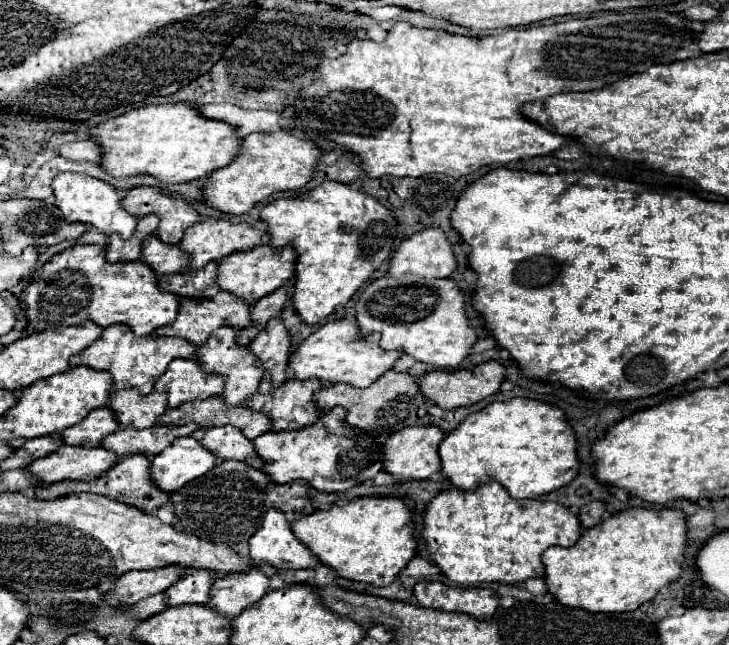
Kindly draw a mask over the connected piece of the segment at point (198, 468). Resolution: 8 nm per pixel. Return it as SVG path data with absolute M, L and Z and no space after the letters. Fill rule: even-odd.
M193 436L175 438L173 444L151 460L151 478L165 492L177 492L187 482L207 474L217 464L217 456Z

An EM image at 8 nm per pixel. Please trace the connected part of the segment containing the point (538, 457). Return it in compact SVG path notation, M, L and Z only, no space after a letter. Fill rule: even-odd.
M511 398L507 402L493 402L479 412L469 414L453 432L445 436L439 444L439 456L443 462L443 474L453 482L455 488L473 490L481 482L497 480L513 498L537 498L567 486L579 474L579 456L575 430L569 424L565 412L553 404L531 400L531 398Z

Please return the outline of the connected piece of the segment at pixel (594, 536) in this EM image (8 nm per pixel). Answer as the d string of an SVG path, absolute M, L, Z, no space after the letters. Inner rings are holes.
M629 508L629 510L617 512L617 514L601 520L597 526L585 530L575 546L569 546L569 548L551 546L551 548L547 548L547 552L543 552L547 588L549 588L551 594L557 596L557 600L559 600L561 604L567 604L567 606L571 606L571 608L585 608L585 610L589 610L589 612L627 612L627 610L637 610L641 604L653 600L653 596L655 596L663 586L669 586L673 580L679 578L679 574L681 574L681 560L683 560L683 554L685 554L685 548L687 548L687 524L685 524L685 522L687 522L685 512L679 510L679 508L663 508L663 510Z

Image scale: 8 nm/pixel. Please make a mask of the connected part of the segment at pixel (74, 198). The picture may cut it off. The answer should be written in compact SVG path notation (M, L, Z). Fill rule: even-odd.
M61 172L53 180L53 192L55 192L55 204L63 212L65 220L69 222L81 222L81 224L91 224L99 232L105 234L119 234L123 238L131 238L139 218L131 216L123 206L125 190L119 190L99 178L93 178L89 174L79 174L79 172Z

